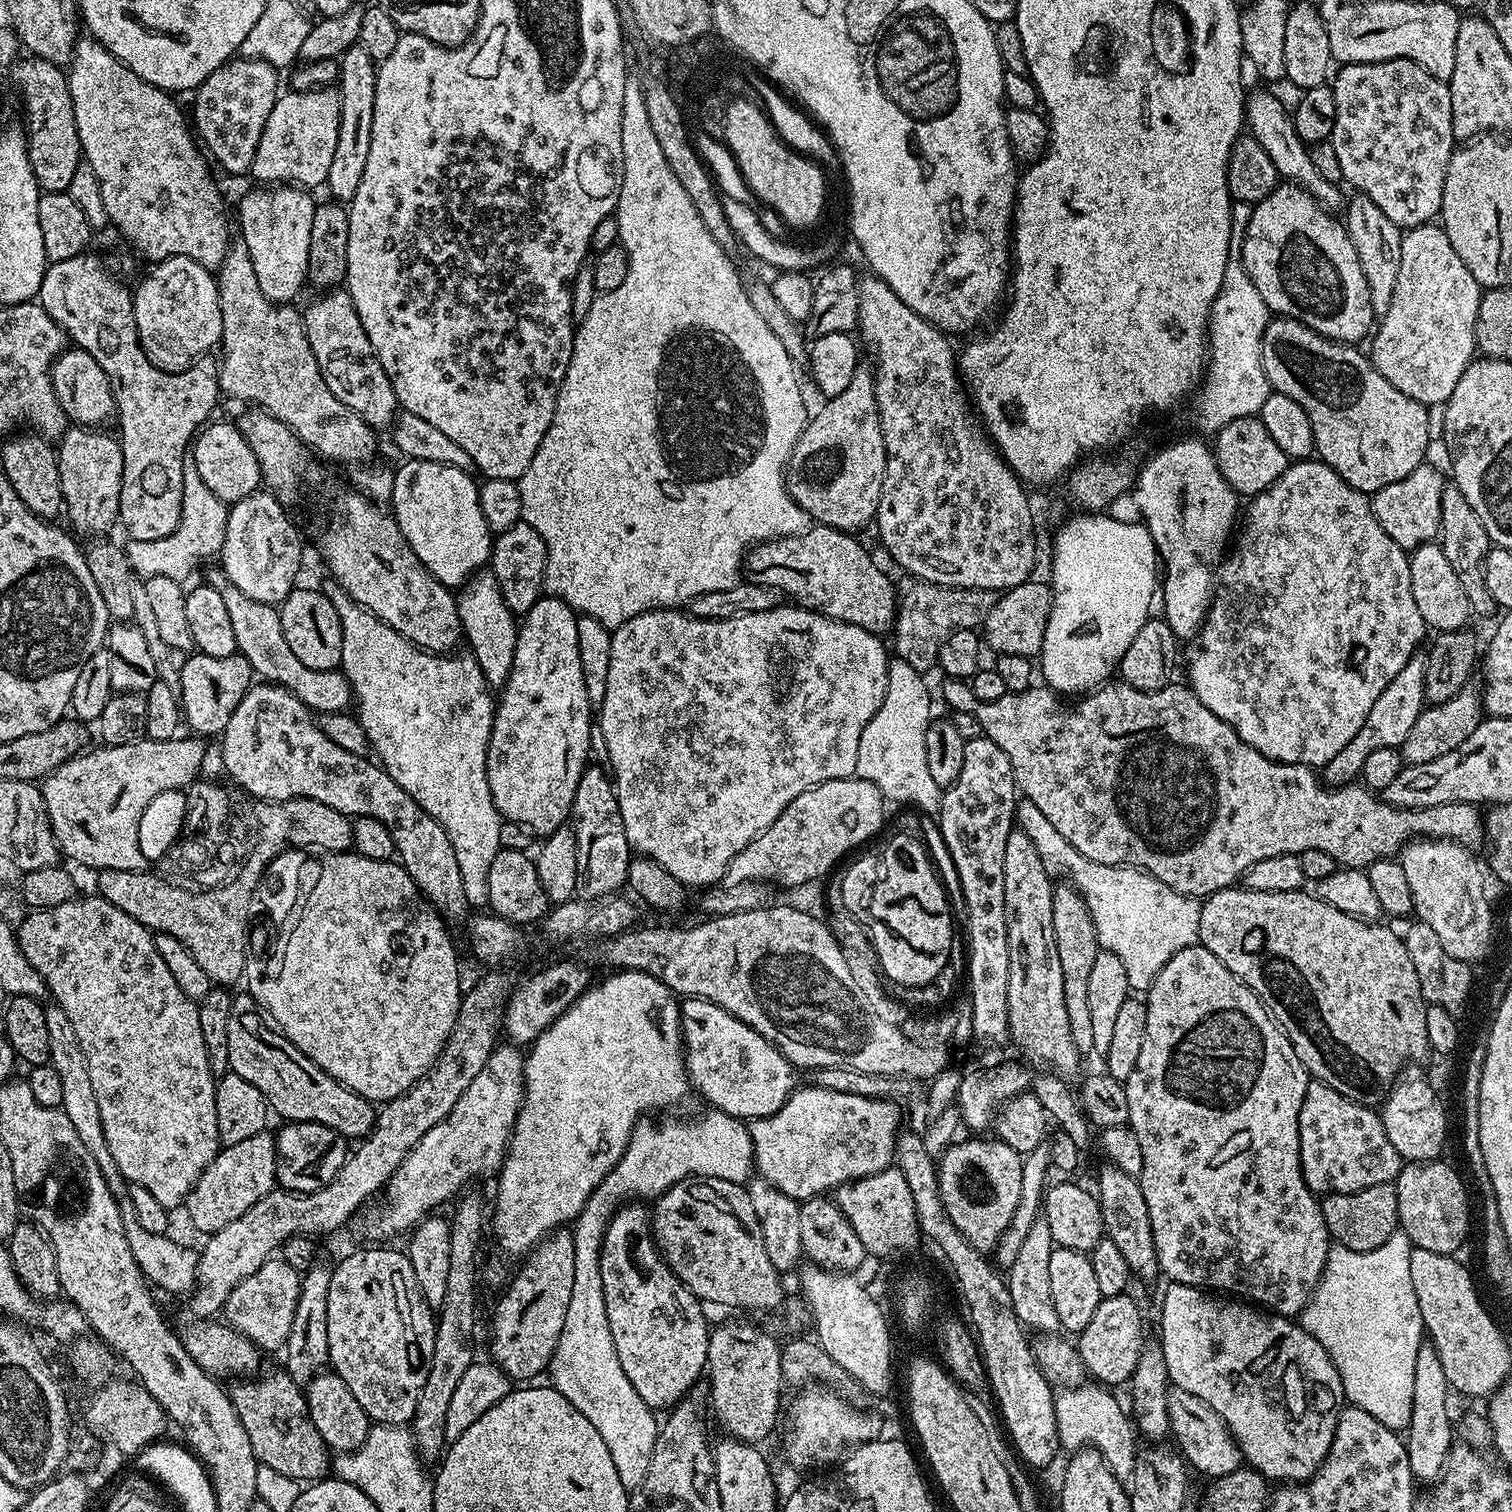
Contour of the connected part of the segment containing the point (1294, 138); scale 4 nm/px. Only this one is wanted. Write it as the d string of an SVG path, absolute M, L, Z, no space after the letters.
M1249 91L1244 102L1244 119L1247 131L1264 148L1266 154L1269 155L1270 162L1274 164L1281 177L1296 176L1302 185L1308 187L1305 189L1309 193L1324 202L1328 201L1330 194L1338 191L1337 185L1332 184L1329 180L1324 180L1322 174L1318 174L1318 170L1312 164L1309 149L1296 132L1293 117L1282 106L1282 102L1278 102L1278 98L1274 98L1272 91Z

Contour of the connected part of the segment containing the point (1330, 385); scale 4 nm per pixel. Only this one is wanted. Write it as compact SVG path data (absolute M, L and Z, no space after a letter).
M1272 318L1269 319L1268 329L1264 332L1264 369L1268 374L1268 381L1273 389L1278 390L1279 395L1288 396L1294 402L1298 402L1298 406L1302 406L1302 410L1310 418L1312 429L1316 438L1315 451L1327 463L1331 464L1336 472L1352 488L1357 488L1358 491L1365 494L1375 494L1381 492L1386 486L1390 486L1394 482L1398 482L1402 478L1406 478L1406 474L1414 471L1419 464L1425 463L1428 452L1428 412L1429 409L1418 403L1414 398L1410 398L1406 394L1402 394L1402 390L1398 390L1394 386L1390 386L1390 382L1386 382L1386 378L1382 378L1382 374L1378 374L1378 370L1372 366L1371 359L1367 355L1364 356L1359 352L1359 347L1349 346L1344 342L1333 342L1323 339L1319 334L1312 331L1305 324L1299 324L1296 320L1287 318Z

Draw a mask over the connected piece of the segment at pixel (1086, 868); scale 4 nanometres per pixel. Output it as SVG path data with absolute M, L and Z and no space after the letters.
M1027 798L1021 799L1018 804L1018 824L1040 850L1046 849L1048 844L1050 851L1056 855L1056 860L1072 875L1071 883L1074 885L1080 897L1086 902L1090 910L1090 918L1094 922L1096 941L1101 949L1117 956L1122 961L1122 967L1126 970L1128 987L1132 990L1147 990L1158 978L1158 974L1178 954L1178 950L1186 950L1191 944L1200 939L1200 905L1201 901L1195 896L1183 896L1174 891L1170 886L1158 882L1149 872L1143 868L1134 868L1123 864L1099 864L1090 858L1083 856L1073 844L1062 838L1054 826L1034 806L1034 802Z

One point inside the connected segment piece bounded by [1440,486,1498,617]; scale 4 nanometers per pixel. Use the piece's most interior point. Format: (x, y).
(1464, 540)

